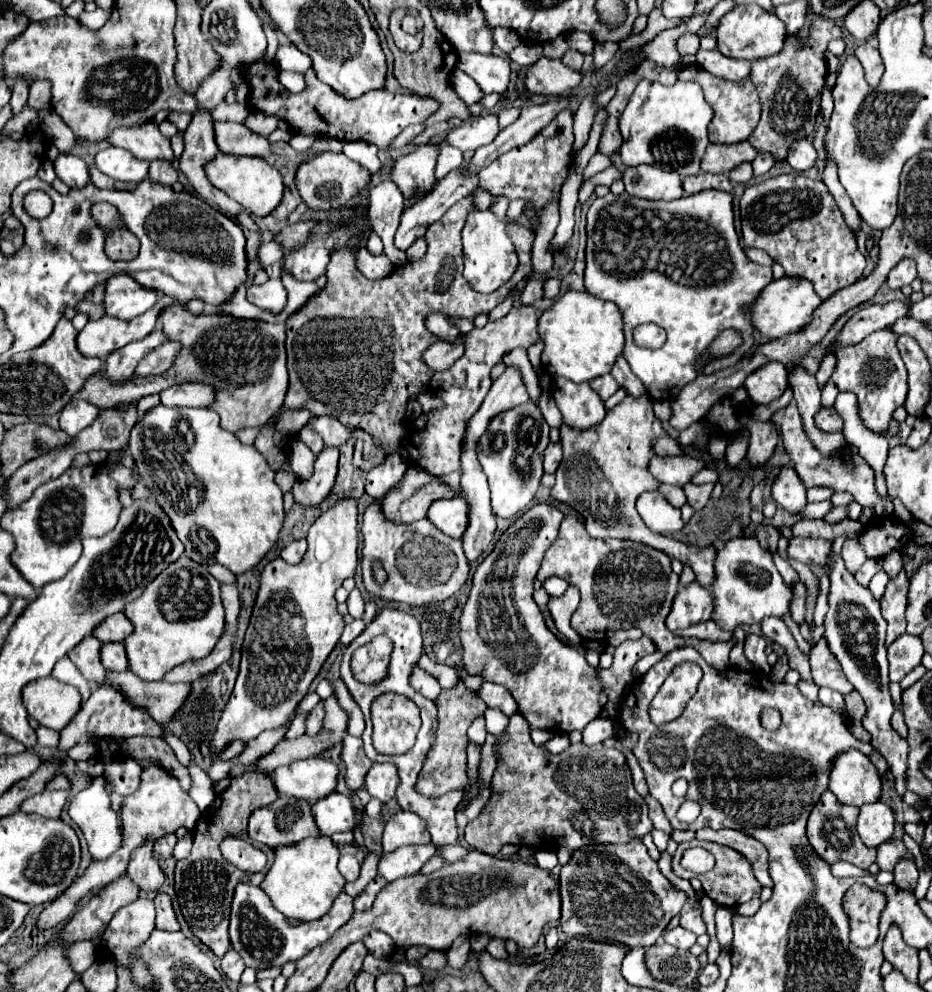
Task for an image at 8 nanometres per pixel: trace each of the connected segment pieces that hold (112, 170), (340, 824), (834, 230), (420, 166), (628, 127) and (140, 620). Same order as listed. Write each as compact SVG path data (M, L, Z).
M106 147L96 155L96 165L112 179L140 183L148 177L148 161L140 161L122 147Z
M332 793L332 797L314 803L312 811L316 813L318 829L328 837L334 833L354 831L358 827L356 807L352 799L342 793Z
M802 173L778 175L766 179L744 191L740 201L740 213L742 213L744 245L766 251L776 263L784 267L786 275L808 279L822 299L828 299L838 289L848 287L862 277L862 271L866 267L866 257L858 251L854 231L846 225L834 197L828 193L828 187L822 181L812 181Z
M420 145L416 151L400 157L394 165L394 181L398 183L404 199L422 197L436 183L436 159L440 151L436 145Z
M642 79L622 117L620 117L620 133L624 143L620 147L620 155L626 167L636 165L656 165L660 169L676 171L682 177L698 175L700 161L708 147L708 125L714 117L712 107L706 103L702 89L692 81L676 81L666 87L658 81Z
M186 555L168 565L142 597L126 605L124 613L134 625L134 633L124 641L130 671L144 681L160 681L176 665L206 657L220 641L224 627L220 583L208 573L206 565L194 563Z

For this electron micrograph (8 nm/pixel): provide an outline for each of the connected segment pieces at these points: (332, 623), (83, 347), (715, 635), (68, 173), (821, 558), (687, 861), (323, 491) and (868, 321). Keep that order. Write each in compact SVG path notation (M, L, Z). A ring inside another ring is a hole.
M344 497L336 501L328 511L324 511L308 531L308 551L298 565L286 563L282 557L272 559L260 575L260 589L252 609L250 625L246 629L246 637L242 643L242 661L240 673L234 685L234 691L224 707L224 715L218 723L218 731L212 737L214 753L220 753L230 741L242 739L250 741L258 737L262 731L276 729L286 725L294 715L296 705L308 693L310 683L318 675L322 663L330 655L330 651L340 641L344 631L344 619L336 611L334 593L342 585L344 579L354 577L358 565L358 507L354 497Z
M160 295L156 305L148 313L132 321L120 321L110 315L104 315L96 321L88 321L86 327L78 333L78 351L86 357L106 359L112 351L132 341L144 339L148 333L152 333L152 329L156 329L160 313L170 305L176 305L176 299Z
M706 621L706 623L698 623L694 627L688 629L680 629L676 631L678 637L696 637L696 639L706 639L706 641L728 641L732 639L732 633L722 631L716 623Z
M60 153L54 161L54 171L56 175L68 185L68 187L84 187L90 177L88 177L88 165L70 153Z
M794 537L788 545L788 557L804 565L824 565L828 553L832 551L832 541L812 539L812 537Z
M692 847L682 857L682 867L694 873L706 873L708 869L712 869L712 865L714 865L714 857L702 847Z
M324 447L314 465L314 475L308 481L296 481L292 495L302 507L320 505L332 491L338 473L338 449Z
M890 301L884 305L870 305L866 309L860 309L836 335L834 341L844 341L844 345L852 345L856 341L862 341L866 335L890 327L896 323L896 319L906 317L910 313L910 305L904 301Z

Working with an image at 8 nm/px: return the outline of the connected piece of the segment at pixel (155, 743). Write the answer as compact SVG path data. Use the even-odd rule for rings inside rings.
M133 736L128 739L124 739L122 747L120 748L122 753L129 755L130 757L156 757L160 761L160 765L170 771L178 781L180 781L180 787L184 787L186 791L190 789L190 775L188 775L188 769L182 767L174 755L174 751L170 749L170 745L162 739L162 737L152 736Z

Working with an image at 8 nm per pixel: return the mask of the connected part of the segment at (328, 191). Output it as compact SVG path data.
M324 153L314 161L302 163L296 171L296 189L304 203L314 211L336 211L346 207L356 195L360 195L372 181L372 175L360 163L348 159L344 153Z

